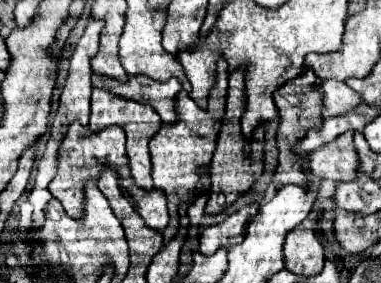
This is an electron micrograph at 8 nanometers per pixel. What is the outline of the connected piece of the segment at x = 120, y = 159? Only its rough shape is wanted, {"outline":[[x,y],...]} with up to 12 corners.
{"outline":[[74,122],[58,148],[52,196],[82,216],[86,180],[130,178],[124,130]]}

